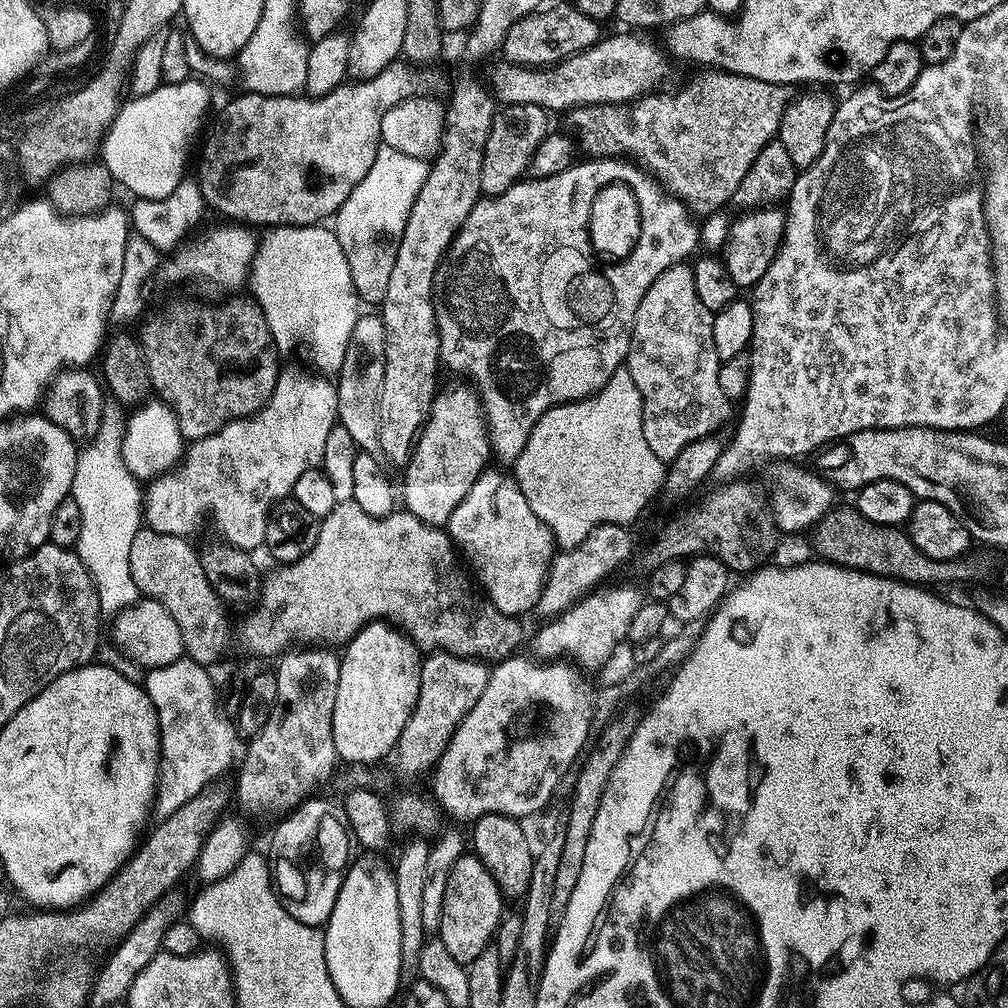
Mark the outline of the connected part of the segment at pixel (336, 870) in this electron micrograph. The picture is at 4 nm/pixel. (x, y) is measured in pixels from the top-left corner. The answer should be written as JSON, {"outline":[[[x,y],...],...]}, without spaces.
{"outline":[[[309,798],[279,821],[272,832],[270,867],[274,887],[286,910],[298,922],[323,926],[338,902],[338,890],[348,870],[350,833],[344,817],[328,800]]]}

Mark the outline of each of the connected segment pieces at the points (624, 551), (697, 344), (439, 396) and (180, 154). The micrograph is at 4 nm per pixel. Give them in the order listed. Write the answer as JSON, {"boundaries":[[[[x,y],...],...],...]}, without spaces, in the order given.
{"boundaries":[[[[603,524],[593,530],[578,546],[557,551],[553,555],[551,566],[548,567],[544,589],[534,609],[535,615],[544,616],[540,618],[555,618],[572,607],[583,594],[601,585],[598,583],[619,566],[623,556],[628,558],[633,555],[632,536],[628,531],[622,524]]],[[[683,263],[662,270],[662,274],[658,274],[658,278],[654,278],[650,290],[646,290],[642,302],[638,302],[638,310],[632,323],[632,341],[628,344],[626,361],[630,378],[634,378],[634,386],[638,386],[638,394],[642,394],[642,434],[646,434],[646,443],[650,446],[650,450],[654,450],[654,454],[658,454],[660,460],[665,462],[672,460],[687,444],[700,440],[704,436],[713,435],[717,431],[715,428],[720,428],[727,422],[730,402],[726,398],[726,394],[722,394],[722,386],[718,386],[718,370],[721,363],[722,361],[714,350],[714,314],[710,310],[706,310],[706,306],[702,306],[702,301],[698,298],[698,290],[694,290],[694,274],[691,267],[687,263]]],[[[466,386],[464,388],[448,388],[437,391],[432,397],[432,409],[428,411],[428,420],[414,441],[412,456],[407,462],[404,472],[404,488],[402,484],[402,504],[409,512],[413,512],[422,522],[433,526],[447,525],[450,514],[470,494],[470,486],[479,478],[490,464],[487,429],[484,416],[476,394]]],[[[189,78],[177,84],[161,83],[150,94],[145,96],[133,95],[132,100],[125,99],[120,105],[120,112],[114,122],[108,127],[102,145],[102,162],[110,170],[113,181],[120,184],[128,192],[133,192],[133,197],[141,200],[157,200],[166,198],[185,179],[184,167],[188,164],[188,151],[204,124],[204,115],[208,112],[207,83],[196,78]]]]}

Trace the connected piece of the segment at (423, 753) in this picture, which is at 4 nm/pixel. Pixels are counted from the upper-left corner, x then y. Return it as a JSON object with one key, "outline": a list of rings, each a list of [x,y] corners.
{"outline":[[[434,652],[423,657],[418,702],[393,748],[392,762],[398,775],[418,778],[433,771],[462,718],[466,718],[474,702],[482,698],[489,671],[487,663],[467,660],[464,656],[452,656],[449,652]]]}

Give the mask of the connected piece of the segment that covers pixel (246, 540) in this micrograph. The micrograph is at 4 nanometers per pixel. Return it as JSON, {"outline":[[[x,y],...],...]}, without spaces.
{"outline":[[[281,367],[274,394],[270,394],[259,412],[241,420],[231,420],[214,434],[191,441],[179,463],[171,470],[160,473],[147,485],[142,496],[143,523],[156,532],[188,538],[209,512],[216,519],[217,526],[224,528],[223,539],[227,543],[245,550],[259,549],[264,543],[268,512],[272,505],[291,493],[294,482],[298,482],[302,473],[321,467],[326,438],[338,424],[336,385],[327,375],[312,372],[304,368]]]}

